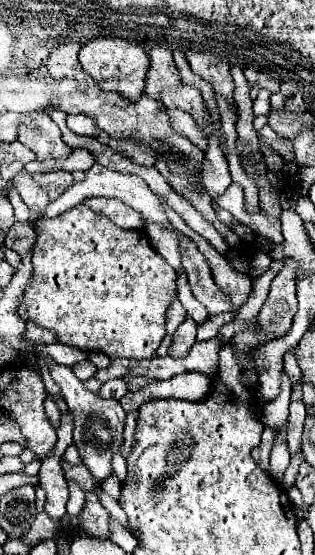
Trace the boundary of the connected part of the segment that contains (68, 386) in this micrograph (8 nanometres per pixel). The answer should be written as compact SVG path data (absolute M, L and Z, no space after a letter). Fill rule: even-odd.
M56 362L48 364L50 374L54 378L54 382L60 386L64 400L68 404L68 410L72 414L74 420L74 444L84 460L84 464L88 466L88 470L92 470L92 474L96 474L96 478L106 480L112 474L112 458L114 454L120 452L122 444L124 444L124 420L126 420L126 412L120 406L118 400L114 398L100 398L100 394L90 392L82 380L78 380L72 372L70 366L60 366Z

